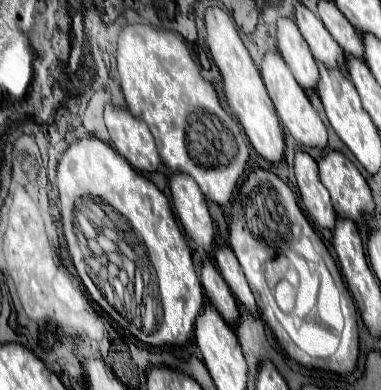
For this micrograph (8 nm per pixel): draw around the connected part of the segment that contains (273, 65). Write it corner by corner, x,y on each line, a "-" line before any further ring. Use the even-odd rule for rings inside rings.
270,51
264,55
264,61
262,61
262,69
260,69
260,75
264,79
264,85
268,89
268,95
278,111
278,117
280,117
280,124
283,129
286,129
300,145
306,145
306,147
318,147
318,149
324,149
326,147
326,127
322,125
316,109
312,107
312,103
308,101
306,93
302,91
302,87
296,83
294,75
290,73
290,69
286,67
286,61
280,57
278,51

